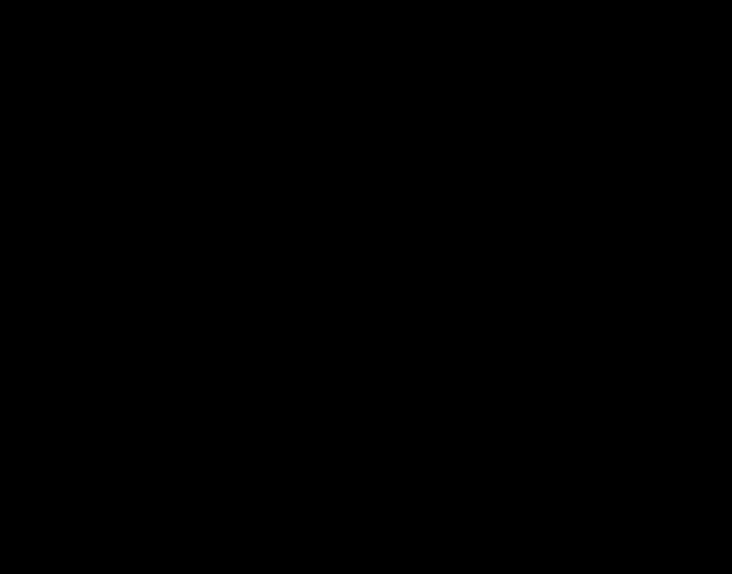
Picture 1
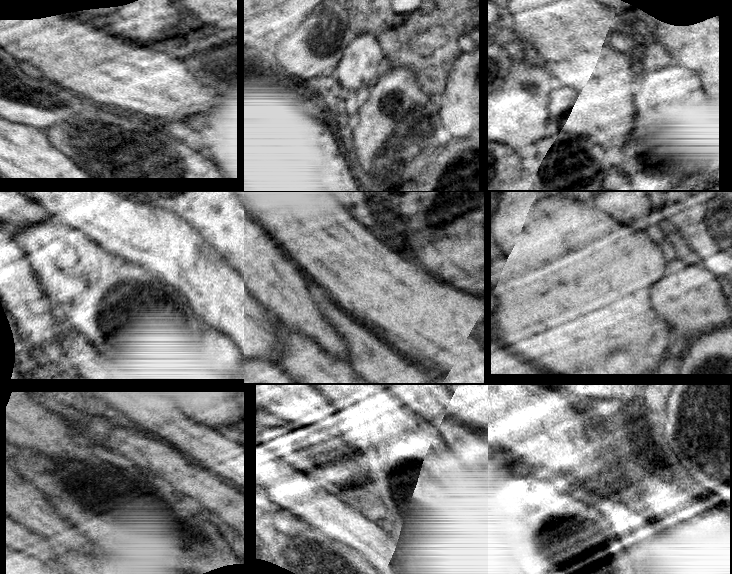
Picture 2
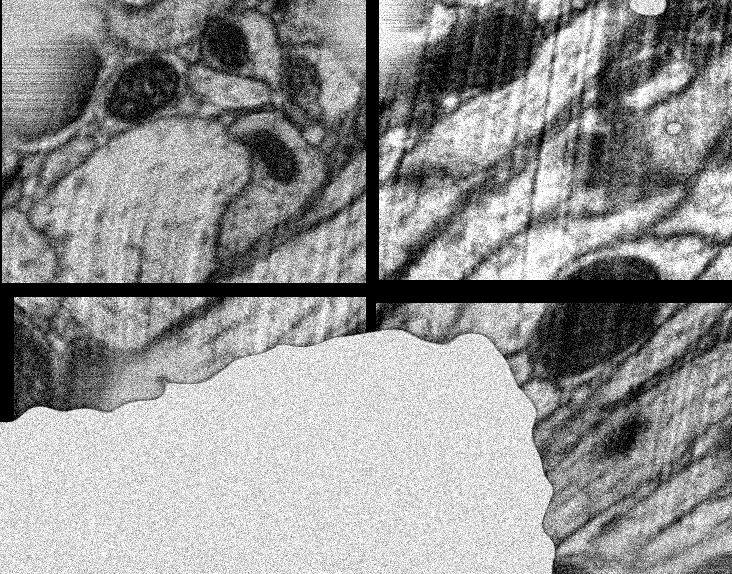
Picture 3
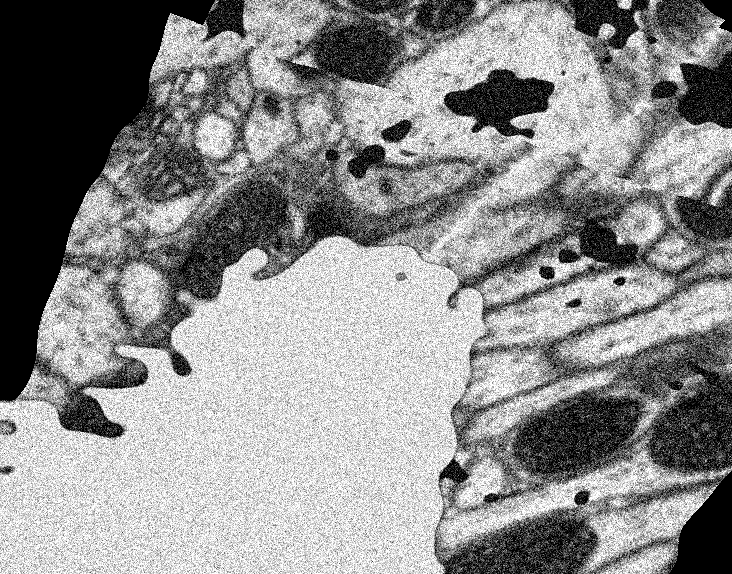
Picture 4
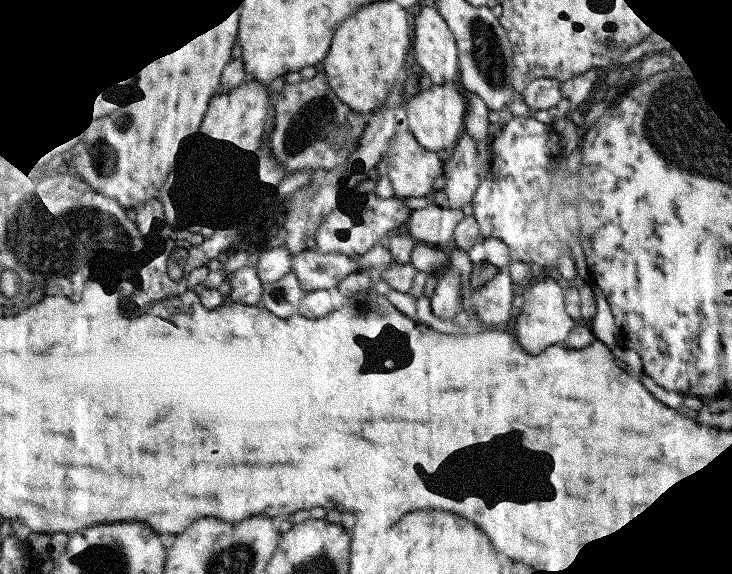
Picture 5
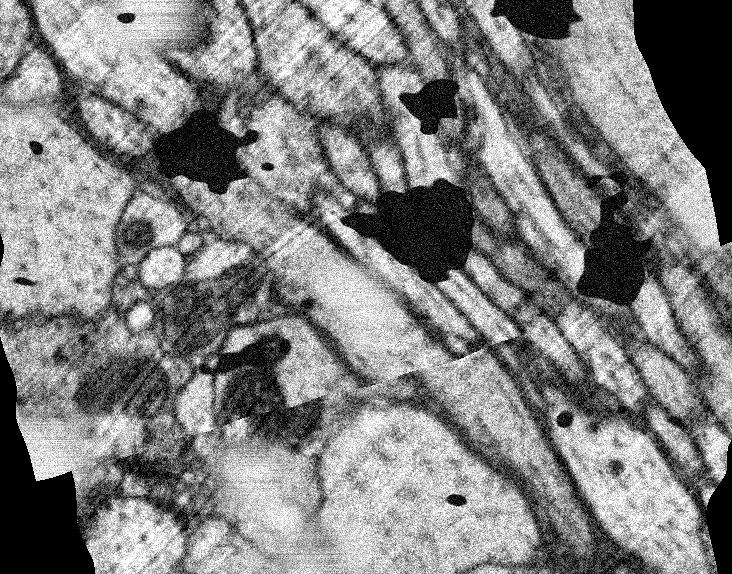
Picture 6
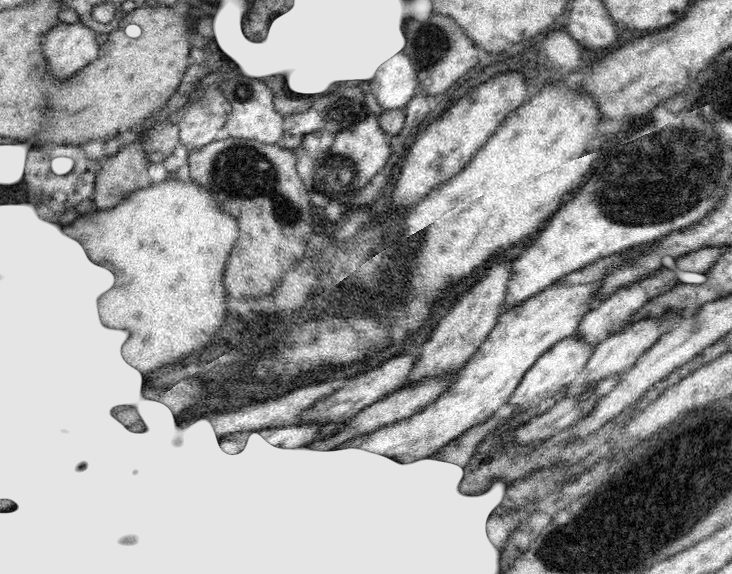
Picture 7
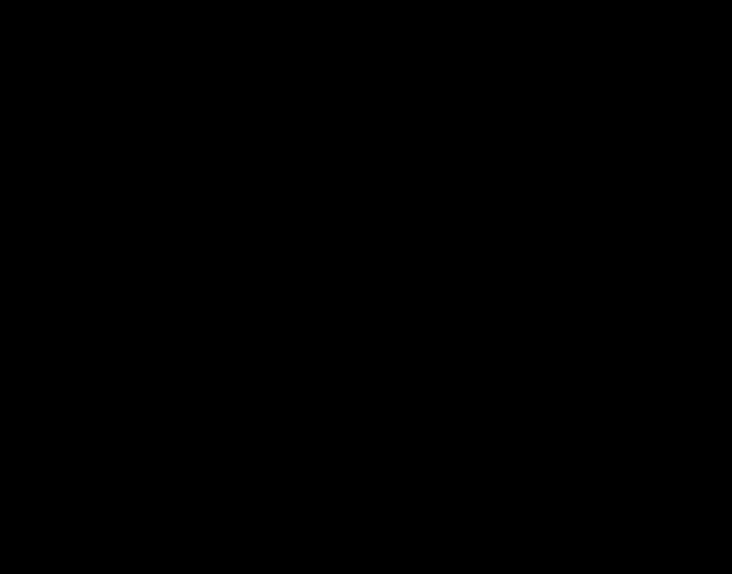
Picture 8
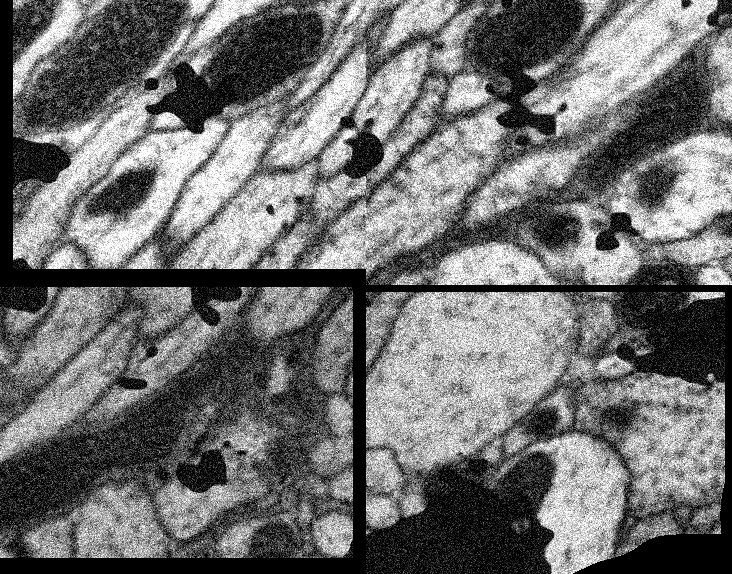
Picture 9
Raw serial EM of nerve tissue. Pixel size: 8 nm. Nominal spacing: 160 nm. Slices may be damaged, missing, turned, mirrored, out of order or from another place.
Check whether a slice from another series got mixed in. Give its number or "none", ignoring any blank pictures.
5

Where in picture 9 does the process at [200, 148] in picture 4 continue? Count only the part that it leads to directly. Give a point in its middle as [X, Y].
[333, 533]

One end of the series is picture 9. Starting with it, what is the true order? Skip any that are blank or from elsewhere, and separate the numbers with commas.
9, 4, 3, 2, 7, 6

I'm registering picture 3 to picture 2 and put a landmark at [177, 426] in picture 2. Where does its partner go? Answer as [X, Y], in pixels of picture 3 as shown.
[575, 404]

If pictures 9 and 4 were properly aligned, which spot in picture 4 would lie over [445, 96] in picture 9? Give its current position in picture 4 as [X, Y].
[656, 231]

